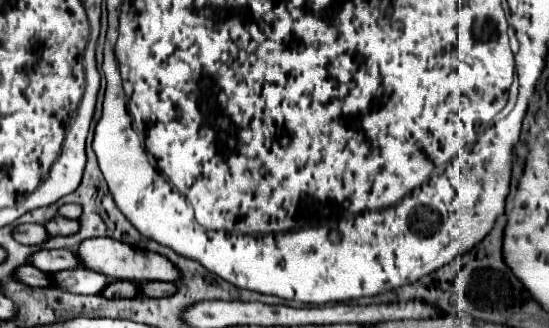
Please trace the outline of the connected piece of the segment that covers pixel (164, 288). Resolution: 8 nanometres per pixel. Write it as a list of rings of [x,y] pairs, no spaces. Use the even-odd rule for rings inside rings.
[[[148,281],[140,285],[140,293],[146,297],[166,297],[176,291],[174,283],[164,283],[164,281]]]

